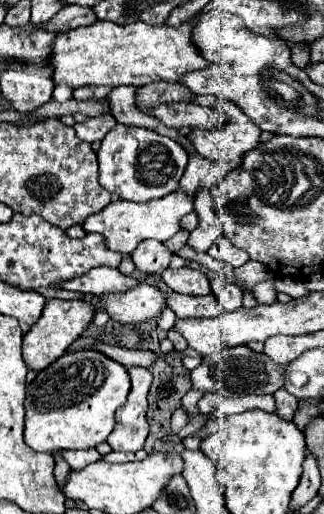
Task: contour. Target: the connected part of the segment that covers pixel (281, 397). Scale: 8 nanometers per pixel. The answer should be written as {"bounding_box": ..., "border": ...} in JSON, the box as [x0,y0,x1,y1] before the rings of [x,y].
{"bounding_box":[274,388,298,422],"border":[[[280,388],[280,392],[274,394],[274,400],[276,400],[276,410],[274,414],[284,418],[284,420],[290,420],[292,422],[292,416],[294,412],[298,410],[298,400],[296,396],[292,396],[290,392],[286,392],[284,388]]]}

